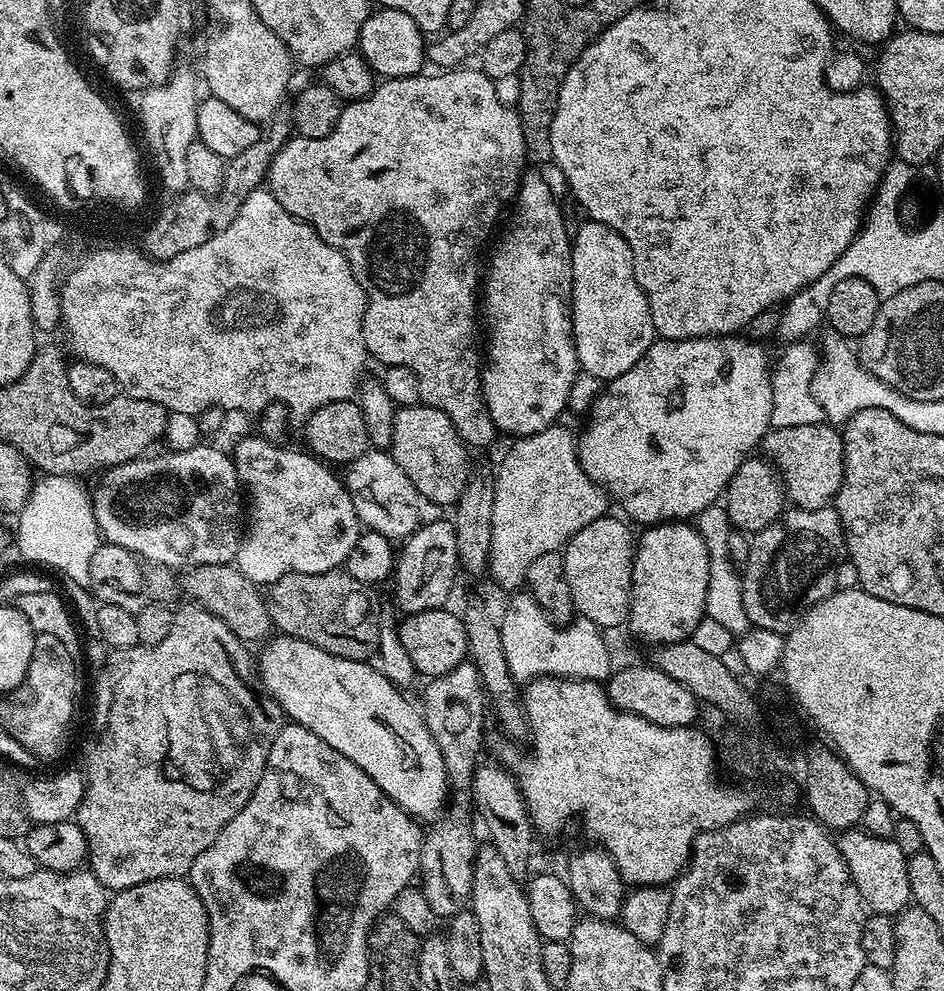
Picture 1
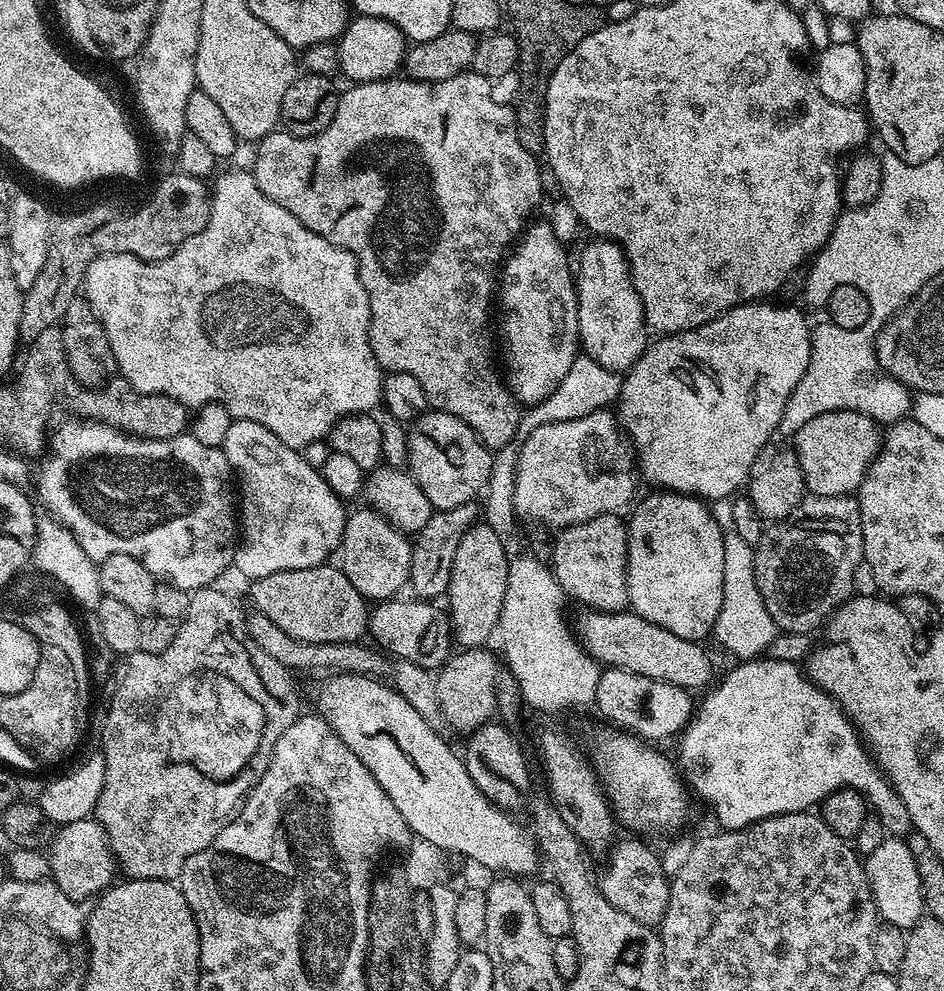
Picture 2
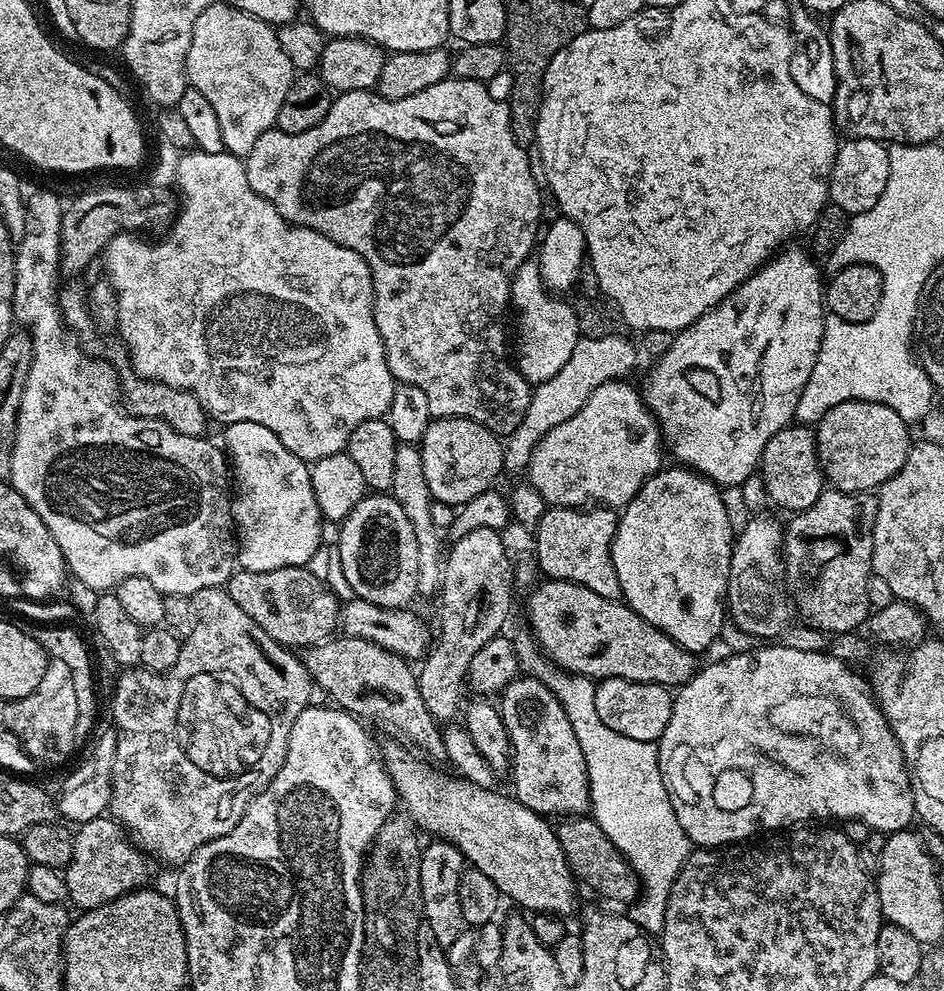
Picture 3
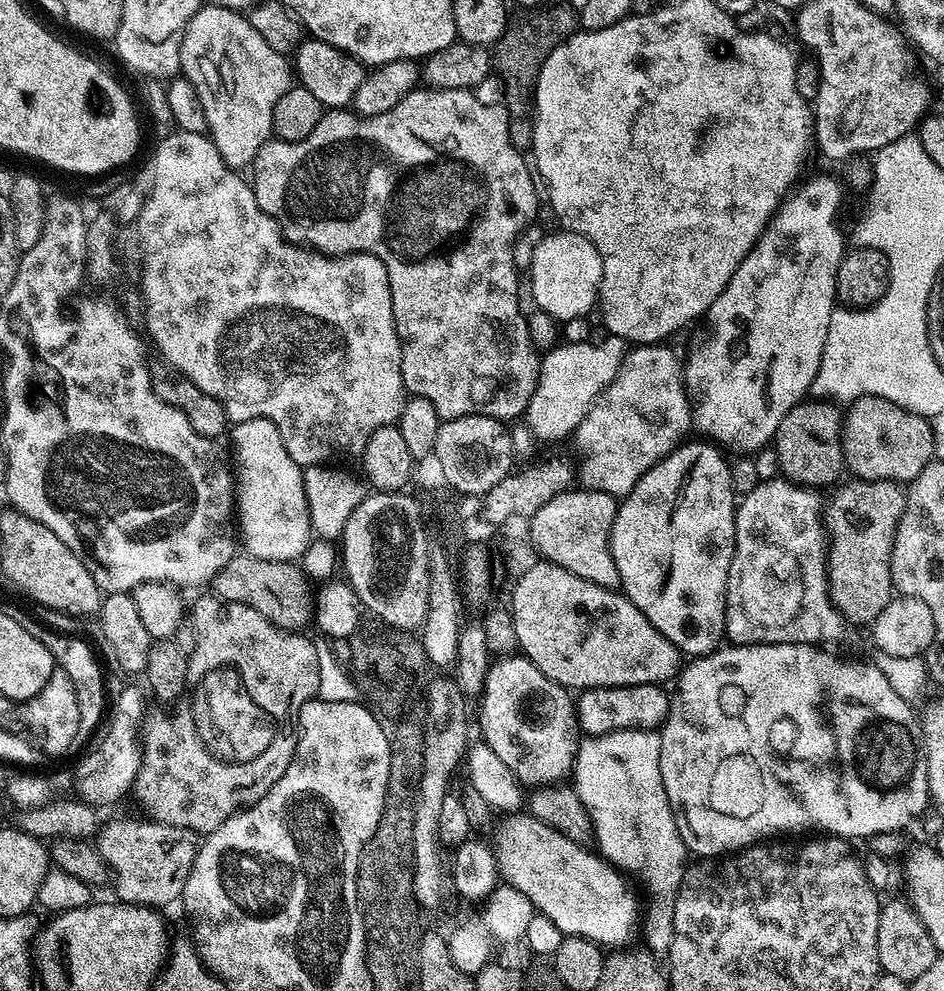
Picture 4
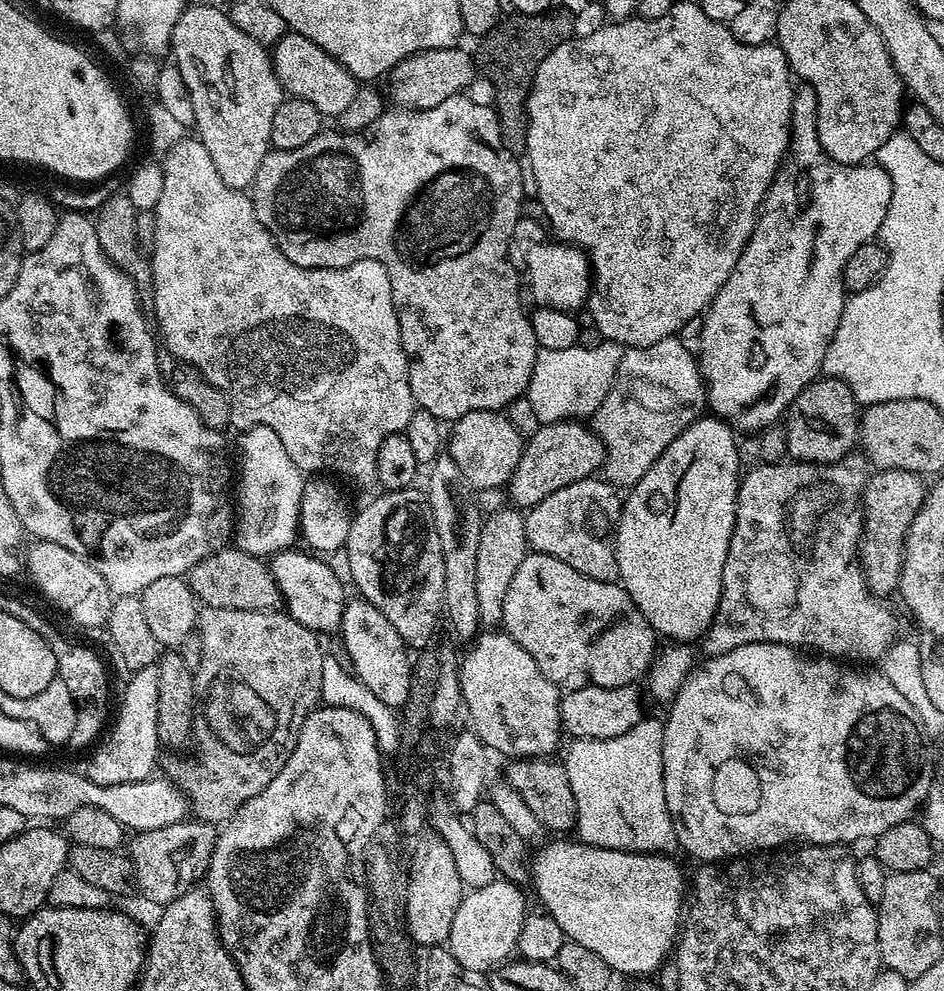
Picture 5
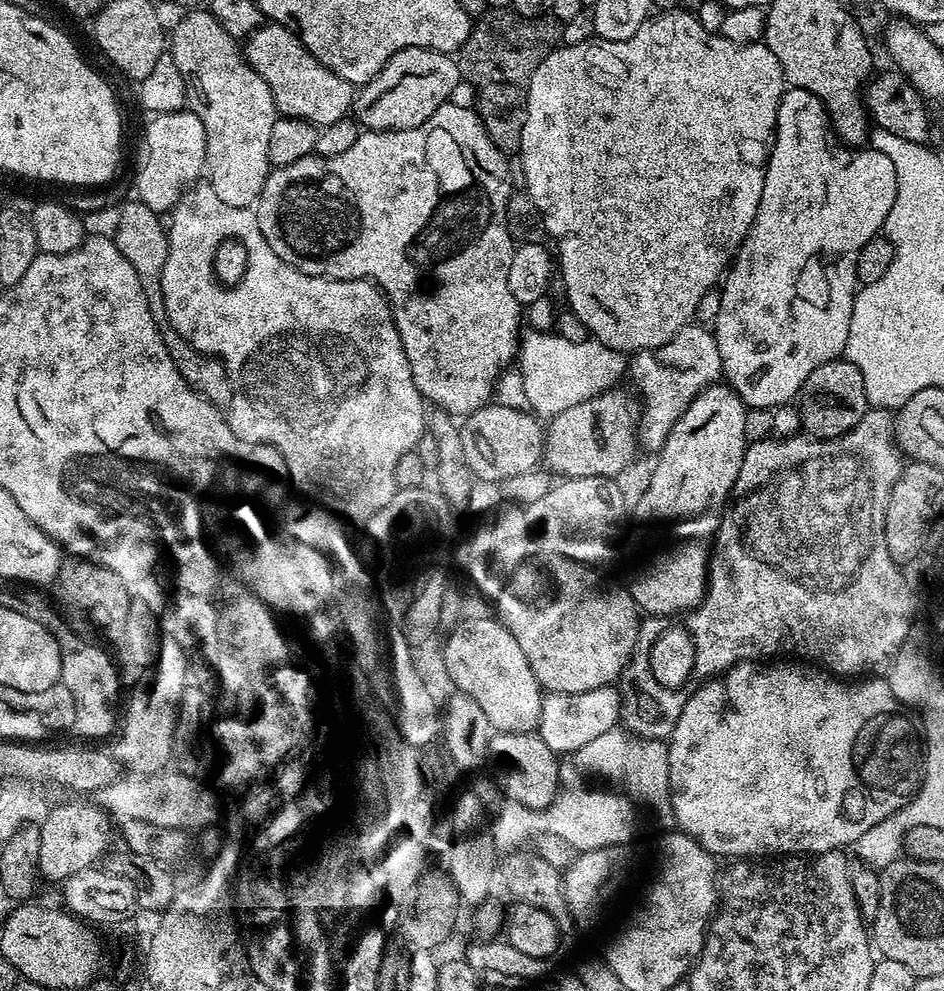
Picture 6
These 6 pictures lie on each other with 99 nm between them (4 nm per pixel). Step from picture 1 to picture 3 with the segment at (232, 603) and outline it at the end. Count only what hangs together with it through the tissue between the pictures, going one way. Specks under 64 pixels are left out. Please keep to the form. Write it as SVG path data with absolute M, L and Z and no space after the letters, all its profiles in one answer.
M342 634L318 645L309 645L303 651L301 660L313 683L330 693L331 701L337 707L358 718L374 718L394 726L417 751L424 753L429 763L445 761L443 731L422 701L417 673L404 657L368 639Z

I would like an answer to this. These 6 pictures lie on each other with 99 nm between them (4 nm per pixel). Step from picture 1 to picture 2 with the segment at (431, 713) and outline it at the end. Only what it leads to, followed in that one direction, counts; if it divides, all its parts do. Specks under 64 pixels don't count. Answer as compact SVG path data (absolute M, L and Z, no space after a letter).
M487 647L465 648L453 651L447 662L435 673L438 706L448 720L448 727L453 733L477 732L483 724L489 723L497 715L496 677L498 667L492 661Z

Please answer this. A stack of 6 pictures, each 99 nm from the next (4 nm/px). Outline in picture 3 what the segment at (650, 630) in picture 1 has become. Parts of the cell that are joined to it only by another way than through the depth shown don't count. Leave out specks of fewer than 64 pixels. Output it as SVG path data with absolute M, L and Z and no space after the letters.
M661 467L659 472L655 472L640 487L638 494L634 494L632 501L624 505L616 522L616 533L612 543L612 561L614 562L614 570L618 570L618 582L623 603L635 610L642 618L646 618L646 622L650 622L650 626L662 630L662 634L666 634L671 640L678 642L678 646L682 646L687 652L701 654L700 652L706 651L712 643L717 643L720 640L720 632L726 623L726 601L728 599L728 579L730 578L730 558L732 557L734 533L730 526L730 518L726 518L726 506L722 506L721 485L715 484L713 480L709 480L700 472L693 472L691 468L671 467Z

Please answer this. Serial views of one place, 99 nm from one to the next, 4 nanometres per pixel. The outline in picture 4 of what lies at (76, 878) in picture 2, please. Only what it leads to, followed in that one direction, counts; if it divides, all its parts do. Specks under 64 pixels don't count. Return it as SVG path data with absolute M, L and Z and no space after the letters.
M139 818L140 820L112 820L99 829L94 843L100 851L100 857L108 865L108 871L116 876L116 892L125 904L142 904L145 906L161 906L160 904L172 904L181 899L186 886L186 878L192 869L192 863L196 857L198 847L197 833L185 828L175 828L169 824L157 824L151 818Z

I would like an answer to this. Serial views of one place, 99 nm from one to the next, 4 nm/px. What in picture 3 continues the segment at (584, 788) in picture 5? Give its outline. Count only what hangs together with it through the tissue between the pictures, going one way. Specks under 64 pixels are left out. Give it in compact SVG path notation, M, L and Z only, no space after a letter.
M531 635L515 637L514 643L521 669L552 691L554 698L562 702L562 710L566 710L570 726L574 726L578 746L582 746L582 758L586 758L592 819L598 822L602 834L614 842L616 849L628 859L638 874L642 891L630 908L633 922L649 934L663 932L670 890L694 845L682 830L678 814L674 814L674 806L658 766L656 744L638 742L638 738L626 738L626 734L610 730L610 726L598 718L598 709L594 706L597 681L557 668L540 651L539 644Z

